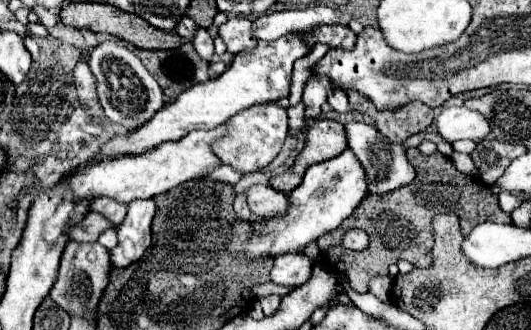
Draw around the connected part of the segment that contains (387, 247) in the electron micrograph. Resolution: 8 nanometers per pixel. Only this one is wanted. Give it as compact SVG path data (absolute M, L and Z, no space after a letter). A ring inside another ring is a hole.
M416 147L408 149L408 157L416 169L416 179L410 185L394 189L384 195L368 193L366 199L354 209L354 213L340 225L340 231L328 233L318 241L322 249L322 263L334 275L346 275L350 279L350 287L358 293L368 291L368 281L376 275L386 275L388 267L398 259L410 261L414 267L428 267L430 265L430 219L438 213L456 213L462 221L462 235L468 235L478 223L494 221L494 223L510 223L510 215L506 215L498 199L490 193L490 187L480 179L474 181L472 177L462 175L454 163L440 155L422 155ZM348 229L362 229L370 237L370 245L362 251L344 249L340 239L342 233Z

